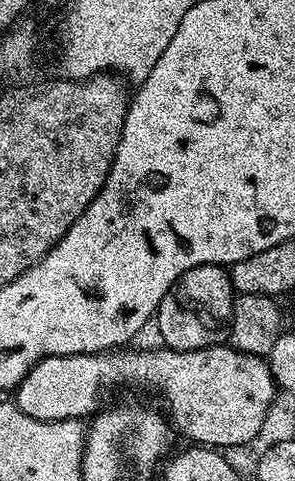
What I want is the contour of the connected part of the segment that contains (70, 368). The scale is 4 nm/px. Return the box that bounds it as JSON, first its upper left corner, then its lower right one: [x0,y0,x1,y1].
[16,343,276,447]

